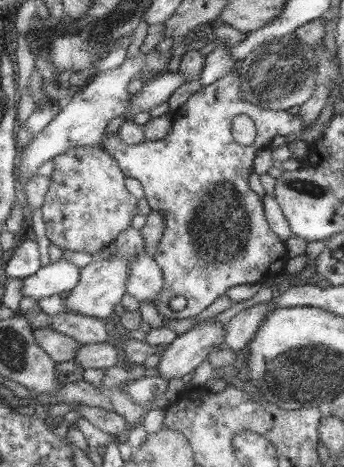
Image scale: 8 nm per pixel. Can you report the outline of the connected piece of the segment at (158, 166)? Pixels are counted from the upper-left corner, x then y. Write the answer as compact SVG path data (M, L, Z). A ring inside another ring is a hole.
M236 71L230 72L228 75L221 77L218 81L210 83L210 85L202 86L197 92L192 94L192 96L181 106L176 109L172 114L172 129L170 133L158 141L144 141L138 143L137 145L126 146L118 140L116 133L105 134L102 136L101 145L102 149L112 155L117 163L117 167L120 172L124 175L124 178L136 179L140 182L143 189L144 199L146 199L151 211L157 211L163 217L164 229L161 235L161 239L156 246L156 251L152 255L155 264L160 268L162 274L162 287L158 292L158 295L153 299L153 306L158 310L158 313L163 317L163 319L186 319L186 317L194 317L198 315L204 309L209 309L212 302L217 297L220 297L223 293L227 293L230 287L242 284L258 284L266 281L270 281L283 273L283 268L286 260L289 259L287 256L287 249L285 248L285 243L280 241L273 231L269 228L267 221L265 220L263 214L263 203L259 195L256 195L250 188L248 183L248 177L253 174L252 165L253 159L259 150L267 149L270 141L276 136L288 136L294 135L302 131L302 121L298 119L297 116L289 115L286 110L284 111L270 111L270 109L260 109L246 99L244 93L242 93L241 85L239 82L239 76ZM238 113L246 113L246 116L252 117L252 121L256 121L256 137L254 137L254 143L250 145L239 145L233 141L230 135L230 125L232 123L232 118ZM176 295L182 295L186 299L186 305L183 310L172 311L168 306L168 301Z

